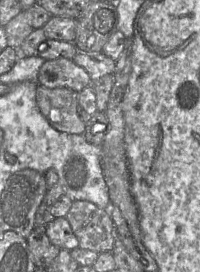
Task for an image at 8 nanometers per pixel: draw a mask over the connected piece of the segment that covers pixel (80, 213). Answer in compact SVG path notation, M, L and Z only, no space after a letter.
M73 201L66 218L71 225L73 233L78 238L80 248L97 253L112 252L118 235L110 215L110 210L100 209L90 201Z

